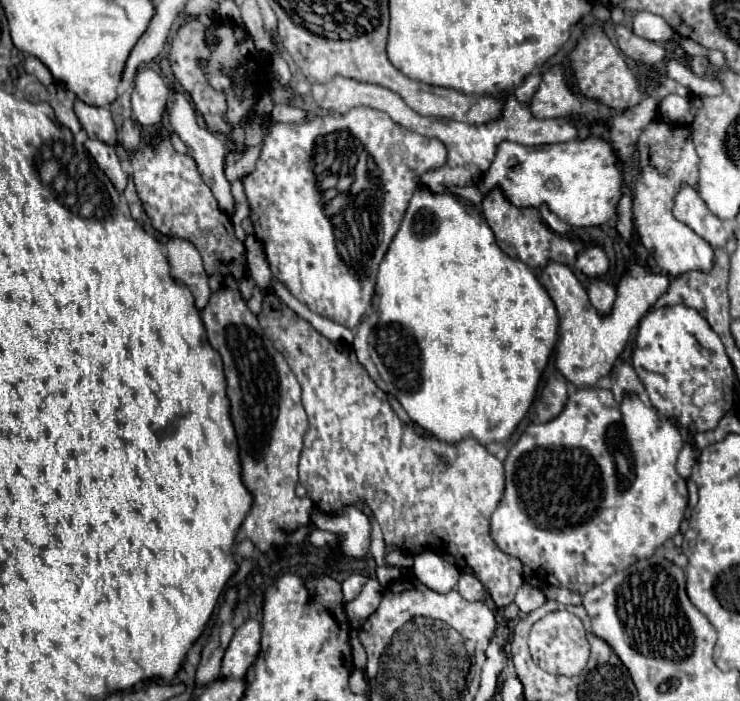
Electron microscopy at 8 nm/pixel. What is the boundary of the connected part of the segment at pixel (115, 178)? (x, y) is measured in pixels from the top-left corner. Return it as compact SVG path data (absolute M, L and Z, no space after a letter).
M86 140L84 146L92 154L96 164L104 170L104 174L110 178L114 188L118 188L118 192L122 192L127 186L128 177L122 172L121 161L116 150L104 142L98 142L98 140Z

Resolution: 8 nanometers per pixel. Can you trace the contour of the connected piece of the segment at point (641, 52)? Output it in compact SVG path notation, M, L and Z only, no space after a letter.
M616 26L614 34L616 34L616 42L618 42L620 50L628 58L642 62L642 64L658 64L658 62L666 60L666 48L664 46L654 44L654 42L644 40L644 38L638 38L626 26Z

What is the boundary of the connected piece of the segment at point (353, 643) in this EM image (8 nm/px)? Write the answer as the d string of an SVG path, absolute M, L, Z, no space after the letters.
M352 630L350 632L350 648L352 648L352 660L354 660L354 666L364 670L366 668L366 652L358 640L358 632Z

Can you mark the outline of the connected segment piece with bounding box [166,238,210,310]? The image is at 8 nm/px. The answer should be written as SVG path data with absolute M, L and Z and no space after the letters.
M170 238L166 248L168 248L168 262L170 262L170 276L176 282L190 288L198 310L206 308L210 298L210 288L198 250L190 242L180 238Z

